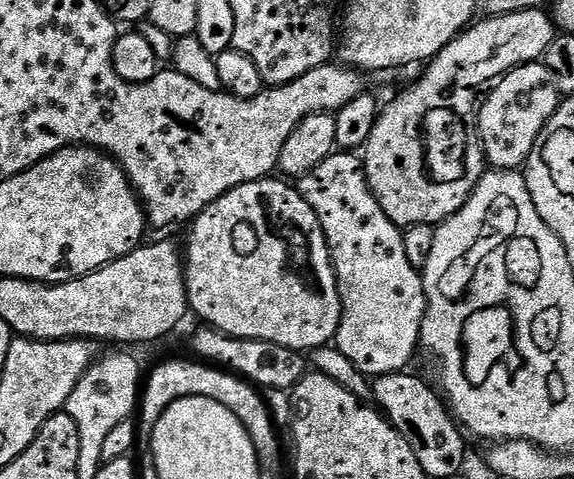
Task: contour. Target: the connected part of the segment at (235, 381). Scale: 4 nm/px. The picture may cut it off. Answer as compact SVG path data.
M175 359L157 366L146 378L139 403L139 429L142 434L150 434L158 419L166 408L187 396L205 396L219 401L227 409L231 409L241 424L248 428L248 435L271 435L276 426L261 394L251 383L229 371L196 361Z

